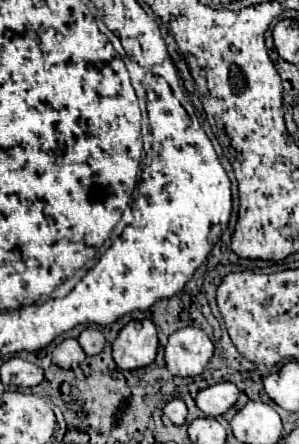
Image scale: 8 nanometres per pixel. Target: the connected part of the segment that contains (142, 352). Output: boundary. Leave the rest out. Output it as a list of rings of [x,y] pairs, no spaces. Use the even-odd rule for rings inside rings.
[[[133,320],[113,342],[113,360],[123,370],[149,366],[157,356],[157,328],[151,320]]]

